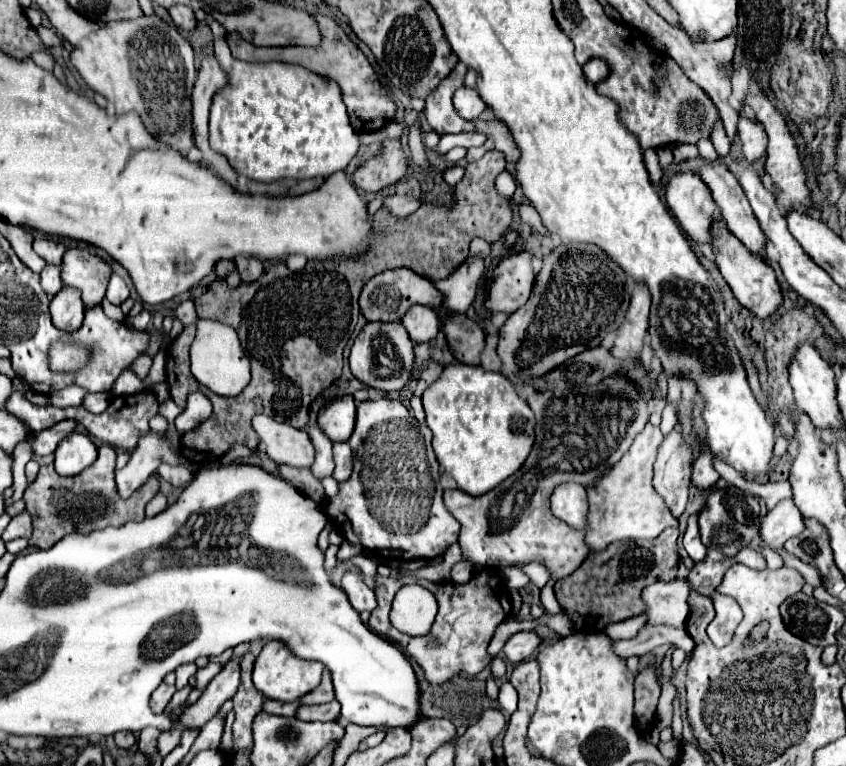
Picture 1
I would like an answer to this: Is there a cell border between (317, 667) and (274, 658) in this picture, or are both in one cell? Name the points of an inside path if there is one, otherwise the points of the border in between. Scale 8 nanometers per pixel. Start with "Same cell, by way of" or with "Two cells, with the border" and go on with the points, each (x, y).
Same cell, by way of (285, 669)

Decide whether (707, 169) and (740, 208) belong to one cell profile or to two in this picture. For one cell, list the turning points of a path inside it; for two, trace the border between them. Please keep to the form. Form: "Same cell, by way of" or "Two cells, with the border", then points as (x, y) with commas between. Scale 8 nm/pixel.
Same cell, by way of (725, 191)

